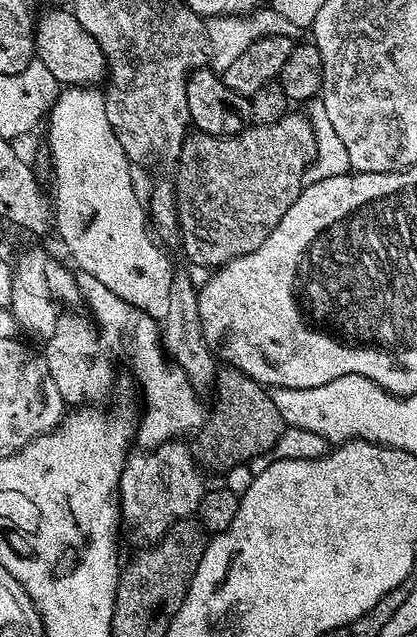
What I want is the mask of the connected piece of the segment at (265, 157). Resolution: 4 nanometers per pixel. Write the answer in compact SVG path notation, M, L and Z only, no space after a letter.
M288 113L284 117L280 117L280 121L276 121L272 125L264 125L259 123L245 127L240 133L235 135L203 135L201 133L187 134L186 139L182 142L182 148L179 149L176 156L178 162L178 172L172 178L172 186L174 189L174 204L178 210L178 233L180 236L180 248L198 267L210 267L209 269L217 269L223 267L228 261L232 261L236 257L244 257L248 253L252 253L252 249L260 249L260 245L264 245L264 240L268 237L268 233L272 233L272 229L276 229L276 225L280 225L280 217L284 217L284 213L288 213L288 209L292 209L292 201L296 201L296 197L303 189L302 178L308 169L308 165L312 163L316 157L316 133L314 127L310 124L309 118L305 114Z

